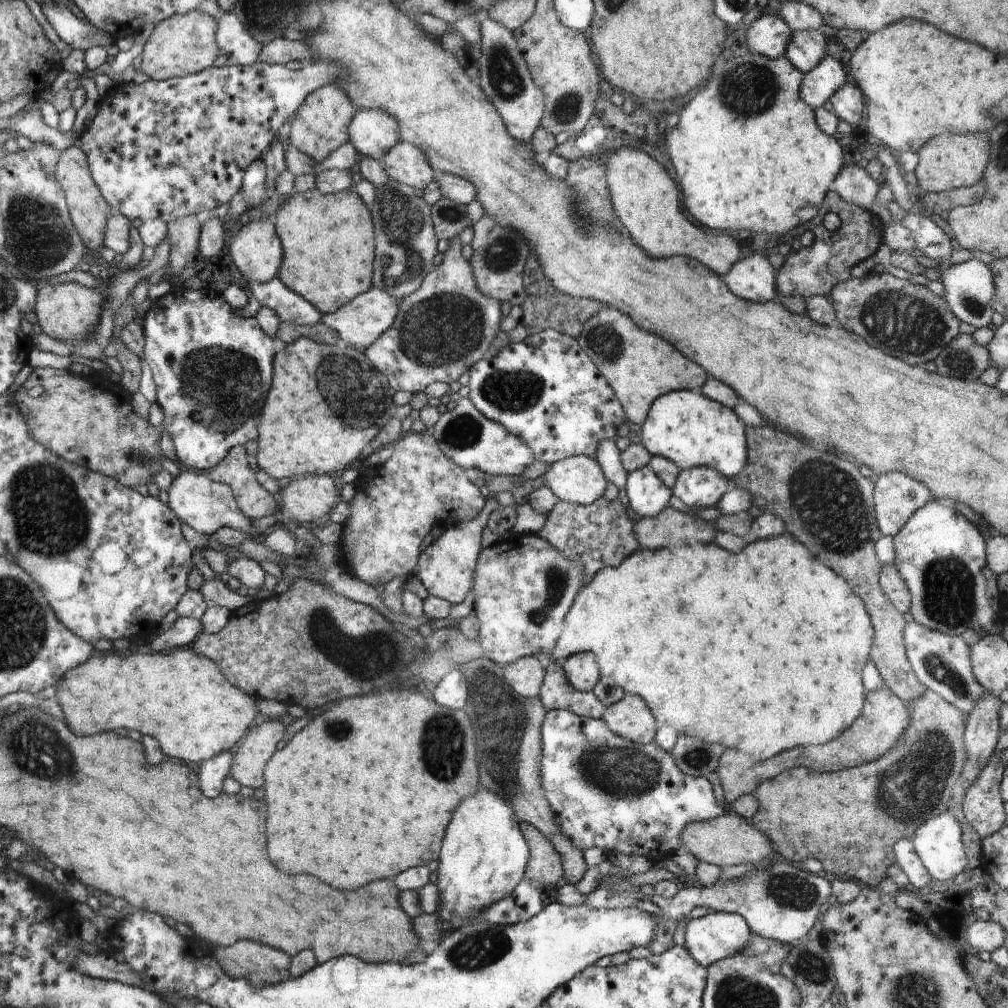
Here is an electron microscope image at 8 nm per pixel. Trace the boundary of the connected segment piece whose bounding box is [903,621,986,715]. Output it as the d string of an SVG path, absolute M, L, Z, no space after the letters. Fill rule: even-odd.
M916 621L907 622L903 630L905 651L917 679L928 689L950 704L953 704L967 715L974 703L983 697L985 692L972 670L970 647L961 636L930 630Z

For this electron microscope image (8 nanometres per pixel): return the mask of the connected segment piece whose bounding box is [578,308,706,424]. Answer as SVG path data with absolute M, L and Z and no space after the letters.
M600 309L583 325L578 341L582 349L595 361L596 368L616 394L628 420L632 420L634 424L642 424L646 420L651 404L659 396L670 391L700 390L706 380L706 372L698 364L684 358L676 348L672 348L672 344L662 342L660 336L640 330L620 310Z

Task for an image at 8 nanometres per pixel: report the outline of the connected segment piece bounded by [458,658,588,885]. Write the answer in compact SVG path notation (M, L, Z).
M474 659L462 665L458 665L465 676L468 692L468 702L464 706L464 712L468 714L472 726L474 726L474 738L476 738L476 762L480 772L480 786L486 790L492 790L494 795L500 796L514 808L514 817L520 823L530 823L543 832L555 844L556 850L563 857L565 884L575 885L582 880L588 870L583 852L579 851L560 830L561 824L555 821L555 814L549 807L545 797L545 790L541 781L541 726L543 725L546 710L542 706L538 696L523 697L516 694L504 683L503 668L490 659Z

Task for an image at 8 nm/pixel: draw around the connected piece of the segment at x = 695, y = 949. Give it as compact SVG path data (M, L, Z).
M708 911L704 916L688 922L684 946L696 962L707 968L724 957L731 957L741 951L749 943L750 937L751 928L738 913Z

